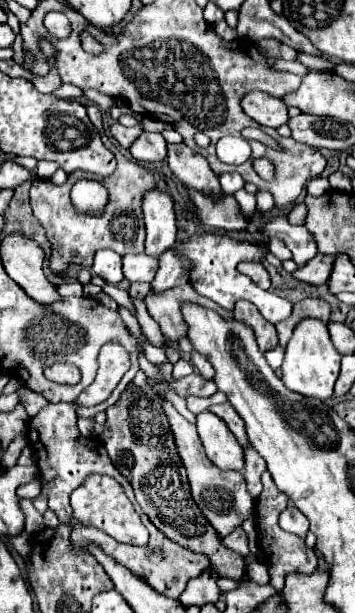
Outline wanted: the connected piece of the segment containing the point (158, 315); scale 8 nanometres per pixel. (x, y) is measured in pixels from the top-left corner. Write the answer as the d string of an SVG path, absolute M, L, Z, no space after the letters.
M189 282L183 286L175 286L173 290L165 290L165 292L149 292L143 300L147 304L151 318L159 322L161 332L169 342L177 342L181 336L185 336L185 320L181 318L183 300L201 302L201 306L213 306L213 310L217 310L219 314L225 314L225 318L233 318L231 312L223 310L213 300L207 300L201 294L197 294Z

